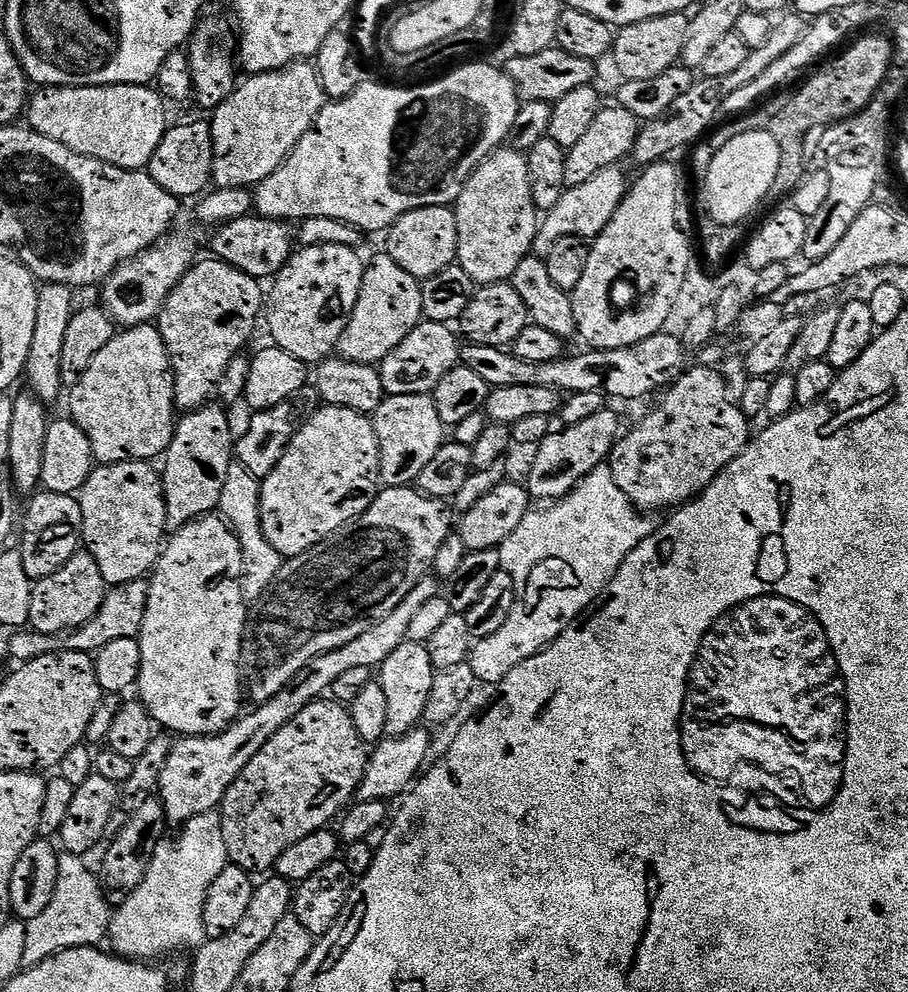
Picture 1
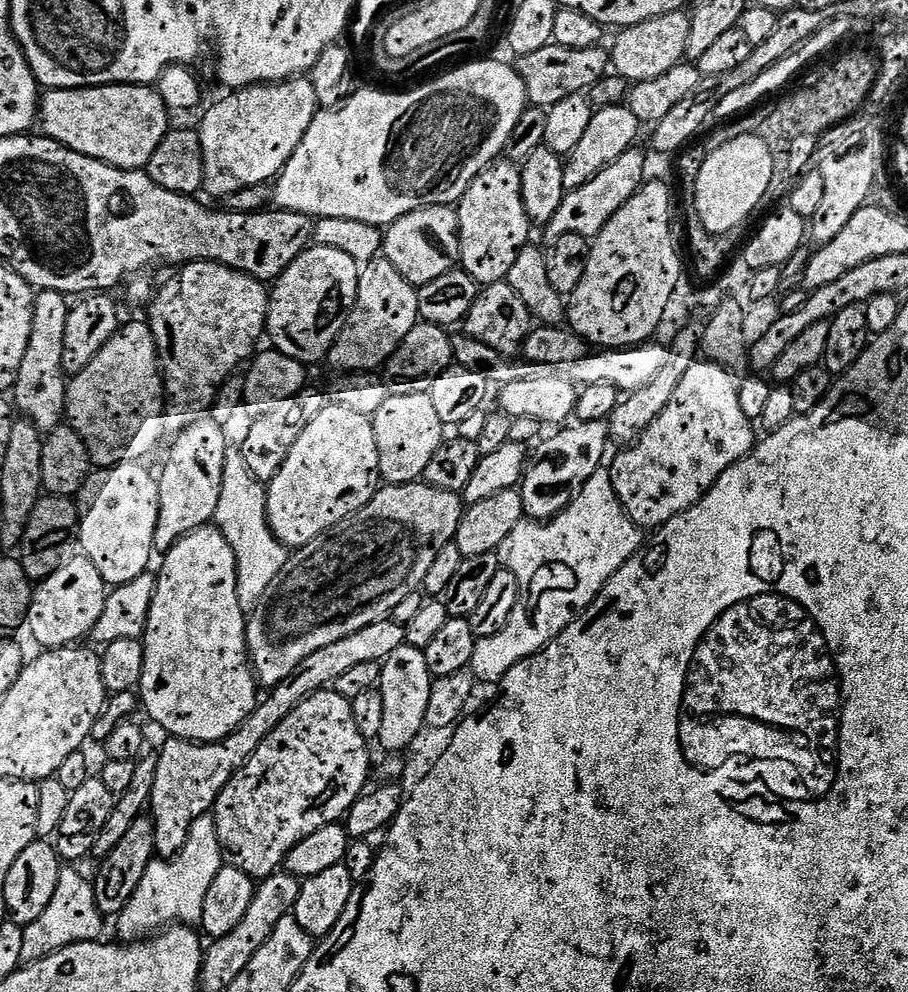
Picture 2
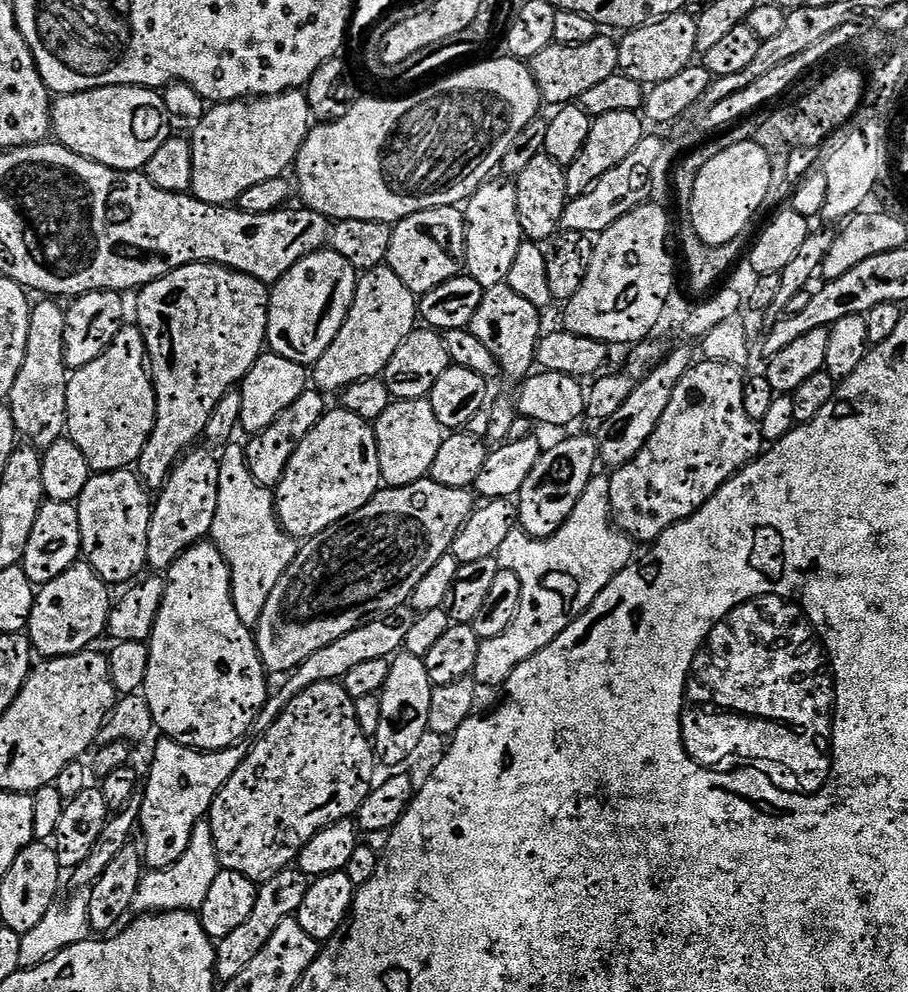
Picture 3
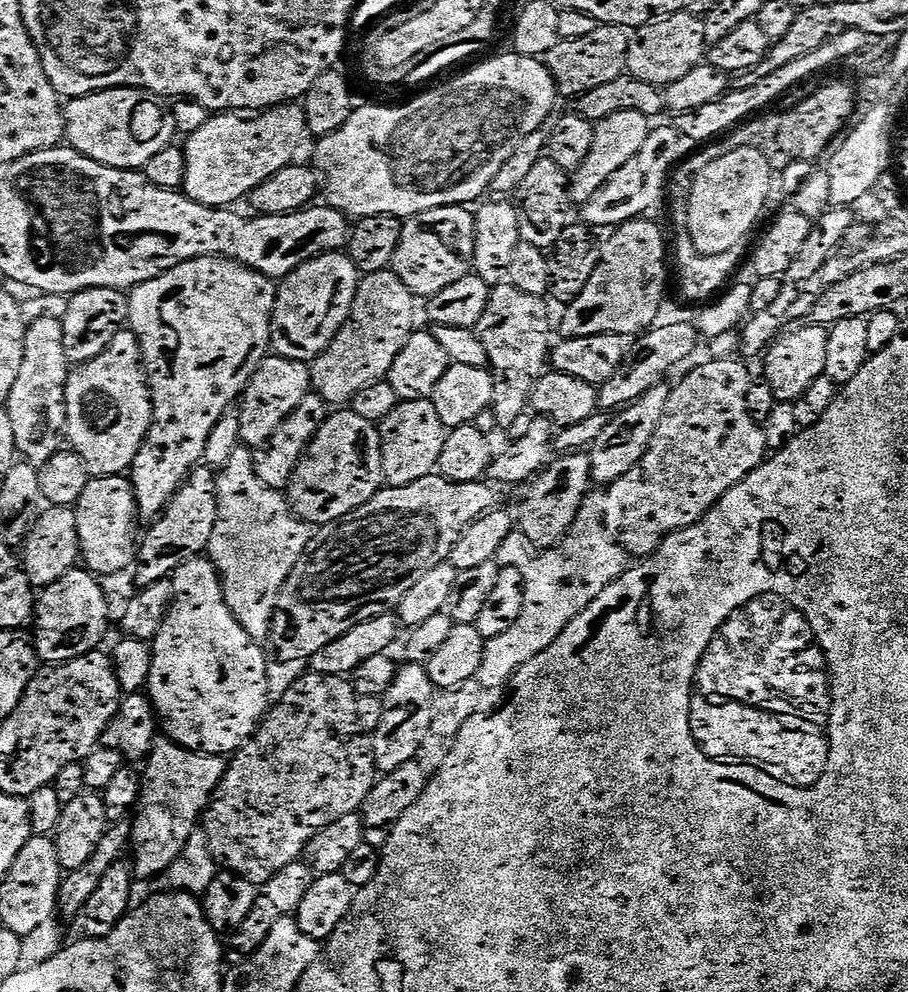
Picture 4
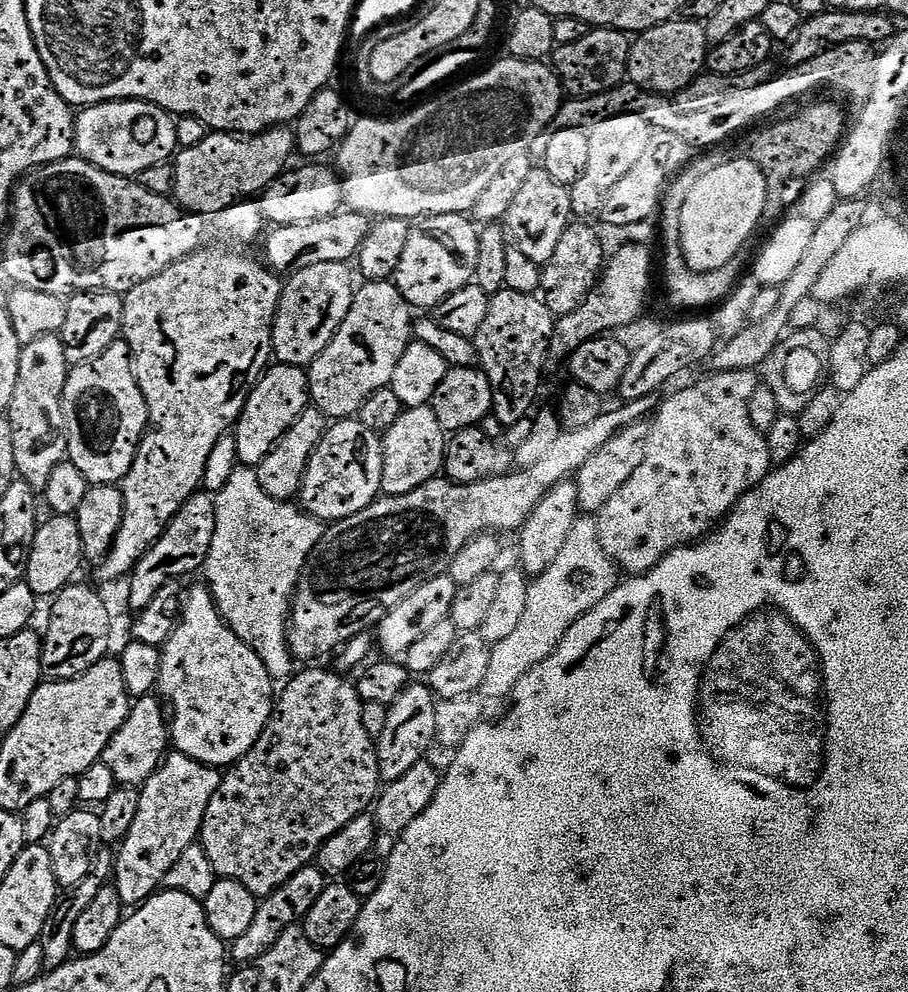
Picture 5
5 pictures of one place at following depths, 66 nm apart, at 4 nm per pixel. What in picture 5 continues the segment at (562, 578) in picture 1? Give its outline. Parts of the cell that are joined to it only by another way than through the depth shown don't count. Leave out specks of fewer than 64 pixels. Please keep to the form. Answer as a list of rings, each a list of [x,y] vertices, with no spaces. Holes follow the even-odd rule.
[[[580,518],[570,530],[570,538],[566,538],[566,546],[562,546],[558,558],[550,562],[543,574],[535,577],[530,583],[530,599],[526,602],[526,615],[508,637],[492,644],[490,671],[486,674],[486,682],[482,689],[485,697],[500,700],[511,697],[514,686],[538,666],[566,638],[570,626],[578,622],[602,598],[612,593],[618,583],[617,565],[600,541],[600,526],[595,519]]]

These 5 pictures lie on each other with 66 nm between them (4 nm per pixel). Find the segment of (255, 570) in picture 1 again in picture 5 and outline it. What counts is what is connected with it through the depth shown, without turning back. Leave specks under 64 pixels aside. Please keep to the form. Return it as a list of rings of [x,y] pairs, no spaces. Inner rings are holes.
[[[252,466],[237,467],[230,482],[226,482],[226,486],[222,486],[222,490],[215,493],[214,499],[216,529],[206,565],[207,587],[229,628],[264,659],[264,664],[273,677],[291,677],[294,672],[294,657],[290,647],[290,613],[297,595],[296,583],[303,572],[305,575],[324,536],[325,525],[307,511],[299,507],[296,509],[287,499],[272,496],[258,479],[257,469]]]

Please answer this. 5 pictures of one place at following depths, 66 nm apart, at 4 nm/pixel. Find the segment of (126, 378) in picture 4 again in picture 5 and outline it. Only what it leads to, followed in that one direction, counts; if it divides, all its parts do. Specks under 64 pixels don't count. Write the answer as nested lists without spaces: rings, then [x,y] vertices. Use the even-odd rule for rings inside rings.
[[[118,339],[94,359],[75,365],[68,373],[64,395],[76,403],[74,416],[80,419],[80,432],[84,435],[84,445],[69,447],[67,459],[82,470],[89,485],[119,485],[126,478],[140,449],[140,439],[148,430],[148,403],[138,386],[132,347],[127,340]]]

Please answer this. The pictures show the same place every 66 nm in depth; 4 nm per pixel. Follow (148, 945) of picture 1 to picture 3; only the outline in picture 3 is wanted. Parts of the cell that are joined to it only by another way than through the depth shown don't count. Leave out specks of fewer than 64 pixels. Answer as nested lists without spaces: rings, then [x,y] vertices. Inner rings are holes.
[[[201,822],[196,825],[186,854],[182,854],[178,862],[174,862],[169,868],[145,871],[134,894],[132,907],[140,914],[198,910],[206,902],[206,894],[210,894],[210,886],[220,871],[222,869],[220,859],[216,857],[212,828],[207,822]]]

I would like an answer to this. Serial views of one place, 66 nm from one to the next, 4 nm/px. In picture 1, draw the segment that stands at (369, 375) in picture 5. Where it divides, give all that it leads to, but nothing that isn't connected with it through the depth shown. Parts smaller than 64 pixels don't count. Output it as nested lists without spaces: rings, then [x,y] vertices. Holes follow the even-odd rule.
[[[381,254],[373,258],[372,264],[370,260],[364,270],[358,302],[346,322],[346,330],[342,330],[338,354],[344,360],[379,365],[386,354],[421,323],[424,307],[420,286],[421,281],[406,274],[392,256]]]

